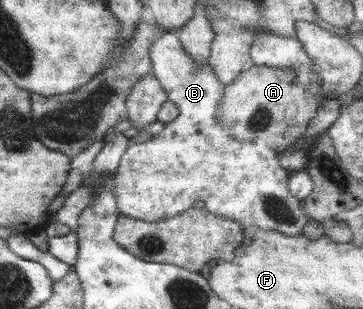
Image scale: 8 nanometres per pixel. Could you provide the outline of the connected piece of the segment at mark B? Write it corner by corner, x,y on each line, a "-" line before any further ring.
175,32
160,35
149,48
152,74
160,81
167,97
178,108
178,116
159,135
146,142
130,142
116,170
114,194
122,215
146,222
177,215
188,210
196,202
204,202
204,208
216,216
229,218
244,229
257,226
262,230
276,230
286,236
300,236
307,228
309,216
300,200
290,194
287,182
289,171
279,163
279,154
262,141
238,140
221,122
220,99
224,98
224,84
220,82
209,62
199,66
184,50

